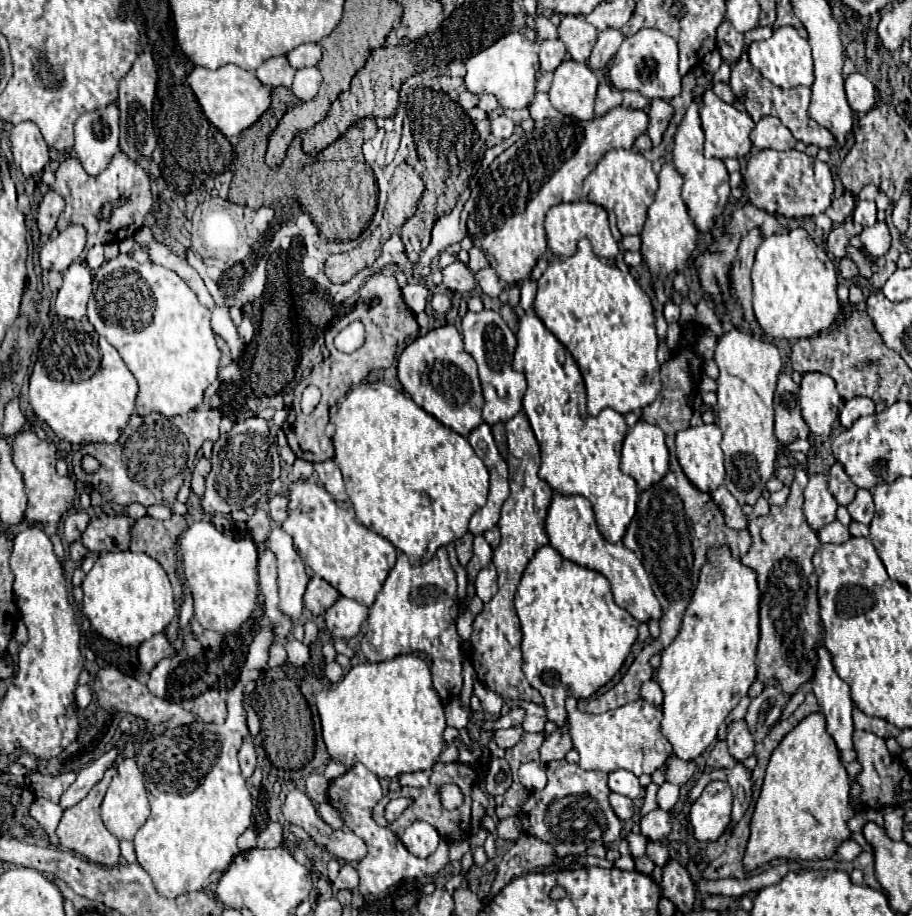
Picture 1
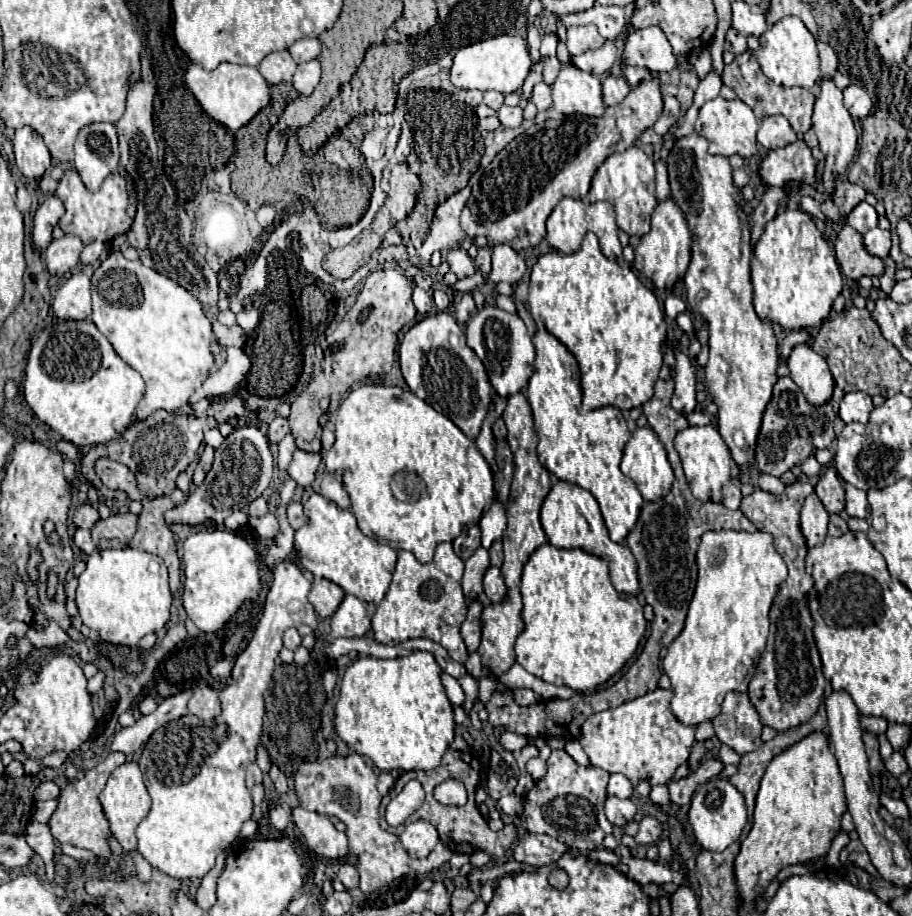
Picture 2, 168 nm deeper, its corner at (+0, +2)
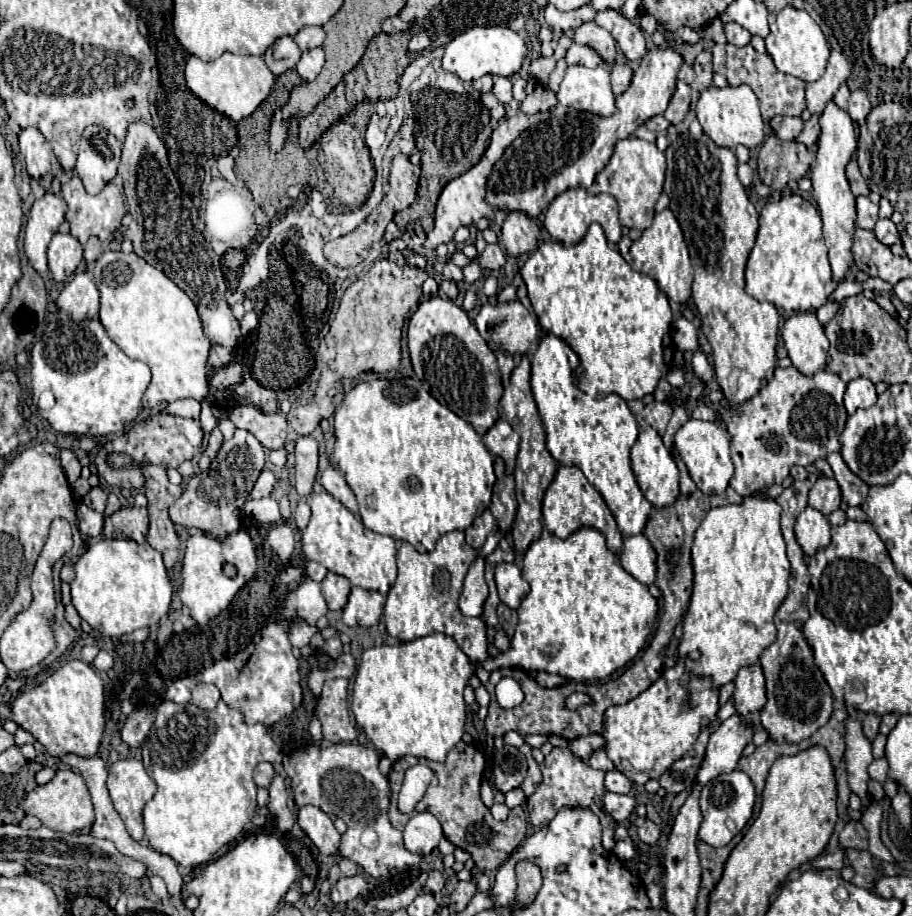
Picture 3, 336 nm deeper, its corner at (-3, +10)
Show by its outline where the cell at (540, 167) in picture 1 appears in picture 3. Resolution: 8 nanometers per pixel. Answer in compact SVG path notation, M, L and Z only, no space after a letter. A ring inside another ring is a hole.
M651 49L633 73L629 89L617 97L617 111L611 117L569 109L563 117L551 117L525 129L495 163L487 181L487 201L493 209L525 211L525 215L537 219L563 191L577 185L591 187L595 175L607 165L615 141L627 139L645 121L665 113L681 63L681 55L671 49Z

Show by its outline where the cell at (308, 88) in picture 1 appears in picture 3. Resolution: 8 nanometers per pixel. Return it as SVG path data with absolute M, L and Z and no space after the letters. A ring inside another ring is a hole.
M317 47L317 49L311 49L311 51L305 51L297 63L297 73L305 79L305 81L313 81L319 71L323 69L323 63L325 63L325 57L323 57L323 49Z

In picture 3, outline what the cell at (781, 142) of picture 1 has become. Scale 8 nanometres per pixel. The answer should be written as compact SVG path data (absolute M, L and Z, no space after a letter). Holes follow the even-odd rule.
M775 115L771 121L769 121L771 129L775 131L775 135L783 141L793 141L801 129L803 129L803 121L801 117L787 117L787 115Z

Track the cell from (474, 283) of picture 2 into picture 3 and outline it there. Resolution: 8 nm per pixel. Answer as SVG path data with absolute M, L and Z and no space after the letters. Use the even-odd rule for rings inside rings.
M591 223L585 239L573 247L555 241L543 243L531 253L519 273L527 285L539 325L561 337L579 355L581 365L577 369L577 381L583 393L595 399L615 393L625 401L631 401L655 391L659 379L667 375L674 359L671 352L675 345L670 337L673 313L669 299L651 277L635 271L619 251L609 247L599 223Z

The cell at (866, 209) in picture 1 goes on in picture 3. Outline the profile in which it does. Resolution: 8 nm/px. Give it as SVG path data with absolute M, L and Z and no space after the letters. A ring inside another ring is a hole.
M857 197L857 227L873 229L879 219L879 207L869 197Z

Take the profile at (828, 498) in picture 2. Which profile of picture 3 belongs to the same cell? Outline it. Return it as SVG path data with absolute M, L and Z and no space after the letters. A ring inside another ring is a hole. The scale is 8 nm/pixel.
M821 475L813 489L809 491L809 507L821 511L823 515L829 515L831 511L839 509L841 505L841 489L835 481L835 477Z

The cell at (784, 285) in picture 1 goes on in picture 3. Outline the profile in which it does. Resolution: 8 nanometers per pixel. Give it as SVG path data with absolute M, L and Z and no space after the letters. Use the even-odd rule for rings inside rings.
M783 195L779 201L767 203L759 215L759 233L757 243L749 255L745 269L745 289L757 301L769 301L777 309L785 313L801 313L801 311L817 311L821 305L829 301L829 295L837 289L837 281L833 279L831 265L827 259L827 247L821 235L821 217L811 201L801 195Z

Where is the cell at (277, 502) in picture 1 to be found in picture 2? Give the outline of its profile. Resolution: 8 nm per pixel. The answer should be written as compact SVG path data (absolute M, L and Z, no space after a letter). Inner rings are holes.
M290 503L288 505L288 523L296 531L304 525L304 513L302 513L302 503Z

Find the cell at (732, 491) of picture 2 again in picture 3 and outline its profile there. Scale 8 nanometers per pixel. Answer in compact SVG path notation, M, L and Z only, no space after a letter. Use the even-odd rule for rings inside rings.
M777 367L773 379L751 401L737 407L737 413L721 409L721 417L731 435L731 459L735 468L731 487L741 497L749 497L763 487L781 483L793 465L805 467L831 451L839 451L839 435L847 421L843 407L845 387L829 371L807 377L795 367Z

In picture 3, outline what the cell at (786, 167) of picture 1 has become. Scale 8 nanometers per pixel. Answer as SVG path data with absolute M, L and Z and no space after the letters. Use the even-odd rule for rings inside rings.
M813 115L813 117L805 123L801 135L799 135L795 141L805 143L805 147L813 147L813 145L817 143L817 137L819 137L819 115Z

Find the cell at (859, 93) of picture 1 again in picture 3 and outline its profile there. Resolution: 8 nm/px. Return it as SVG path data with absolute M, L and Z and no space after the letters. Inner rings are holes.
M855 89L849 97L849 107L847 107L847 113L851 115L851 119L855 123L861 123L871 111L871 103L869 103L869 97L867 97L867 91L865 89Z

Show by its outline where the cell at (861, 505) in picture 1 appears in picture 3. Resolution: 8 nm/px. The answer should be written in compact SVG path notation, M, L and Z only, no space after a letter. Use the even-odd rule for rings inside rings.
M829 453L827 463L831 465L831 469L835 473L835 479L837 479L839 487L841 487L843 501L847 505L863 505L865 499L867 499L869 485L863 483L857 475L853 475L849 471L849 467L845 465L845 461L843 461L843 457L839 453Z

